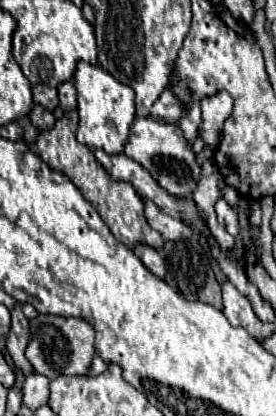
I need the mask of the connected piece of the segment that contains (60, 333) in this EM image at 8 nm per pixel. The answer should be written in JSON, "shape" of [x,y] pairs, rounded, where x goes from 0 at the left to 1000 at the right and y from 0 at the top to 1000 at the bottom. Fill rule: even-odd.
{"shape":[[[138,755],[123,769],[109,769],[109,822],[94,837],[94,861],[109,865],[116,885],[138,899],[159,899],[181,913],[225,899],[304,899],[304,889],[319,889],[341,861],[333,784],[319,784],[319,774],[290,764]],[[290,808],[297,808],[297,841],[290,841]]]}

